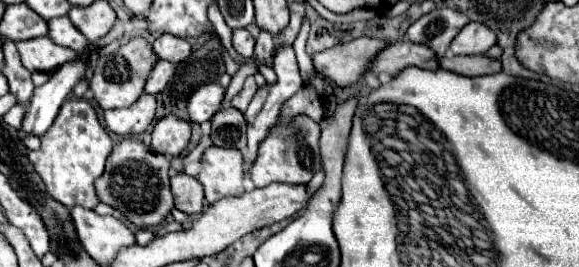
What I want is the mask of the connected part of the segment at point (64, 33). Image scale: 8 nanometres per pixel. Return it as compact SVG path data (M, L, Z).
M59 17L49 21L49 37L63 47L69 47L73 51L83 51L87 47L87 39L83 33L71 23L69 17Z

